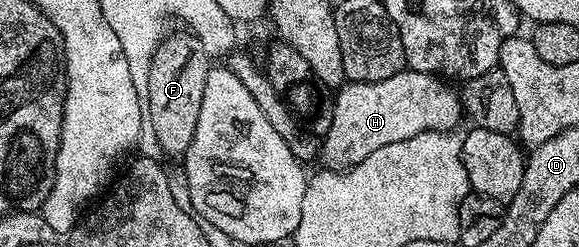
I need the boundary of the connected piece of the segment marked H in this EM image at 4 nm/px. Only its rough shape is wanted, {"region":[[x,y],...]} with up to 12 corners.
{"region":[[409,68],[334,94],[322,168],[454,130],[460,94]]}

